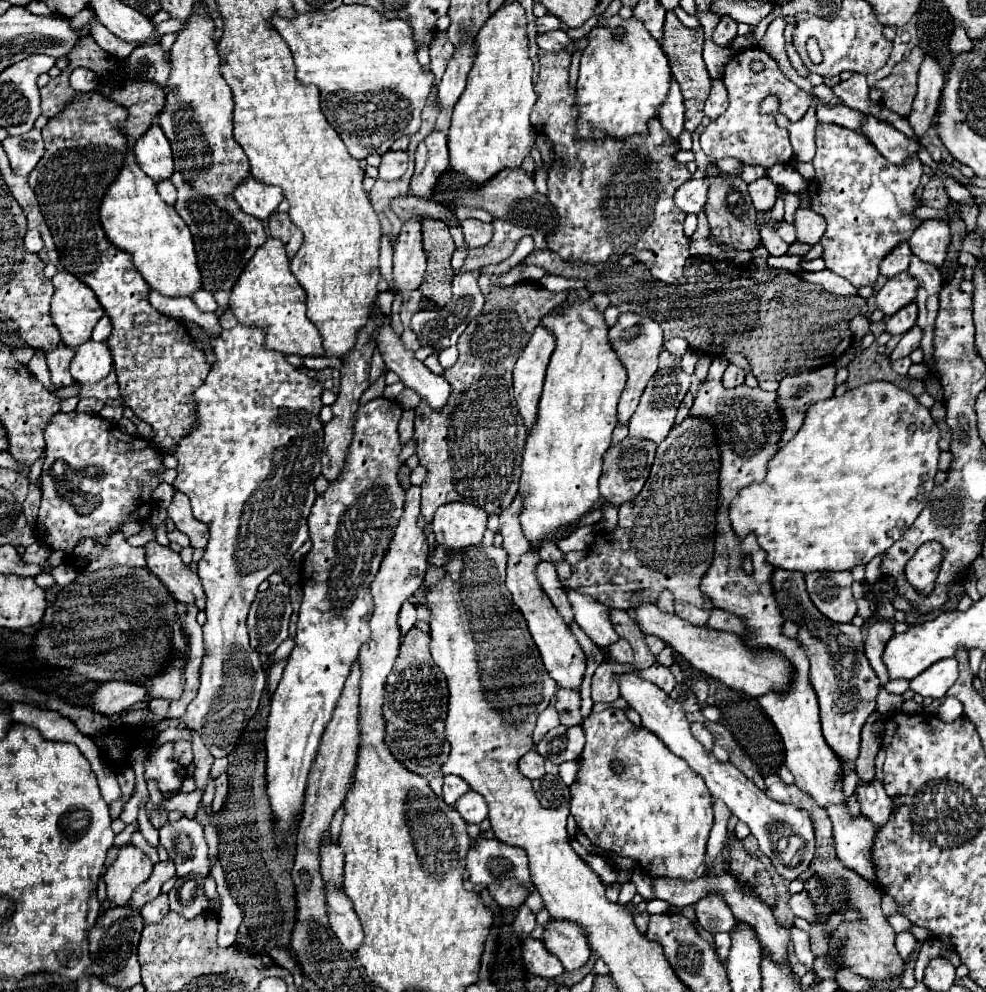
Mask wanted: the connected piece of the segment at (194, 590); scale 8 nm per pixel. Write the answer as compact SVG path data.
M151 541L145 545L149 569L163 581L167 591L179 603L193 603L199 611L205 609L205 591L199 575L191 571L179 557L179 553L169 547Z

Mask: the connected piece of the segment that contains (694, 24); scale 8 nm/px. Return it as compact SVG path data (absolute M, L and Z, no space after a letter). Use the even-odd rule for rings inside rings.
M677 6L674 9L675 14L677 15L678 19L690 29L697 29L701 27L698 19L695 16L688 15L680 6Z

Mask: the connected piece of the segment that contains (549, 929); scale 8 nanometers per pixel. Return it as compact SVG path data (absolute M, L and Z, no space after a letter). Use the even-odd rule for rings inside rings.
M551 919L543 925L541 941L549 953L557 955L565 971L577 971L583 967L591 955L587 933L579 923Z

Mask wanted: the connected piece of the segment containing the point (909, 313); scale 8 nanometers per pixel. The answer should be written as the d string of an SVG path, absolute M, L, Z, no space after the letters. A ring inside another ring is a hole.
M907 305L905 309L899 309L897 315L891 315L885 321L885 331L889 335L903 335L917 323L917 305Z

